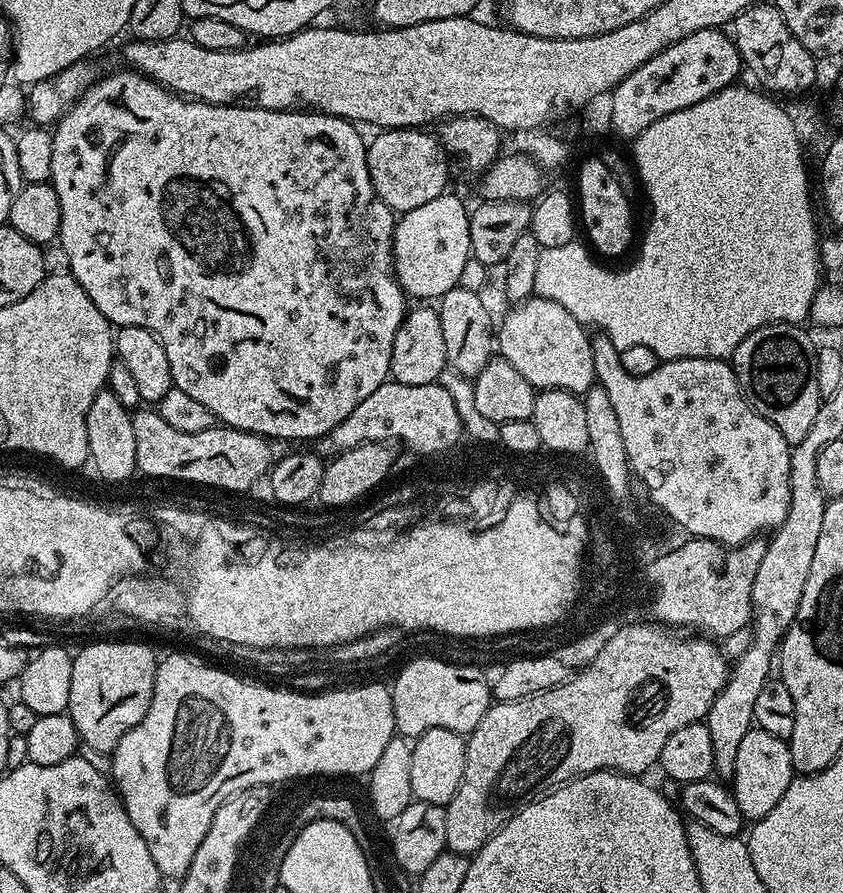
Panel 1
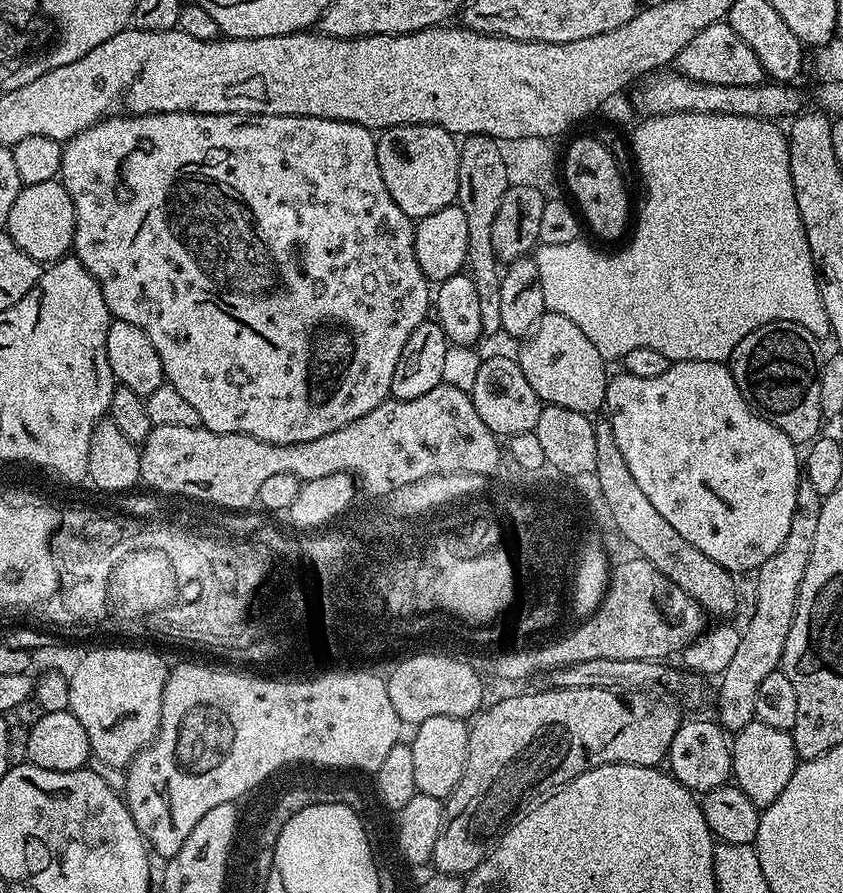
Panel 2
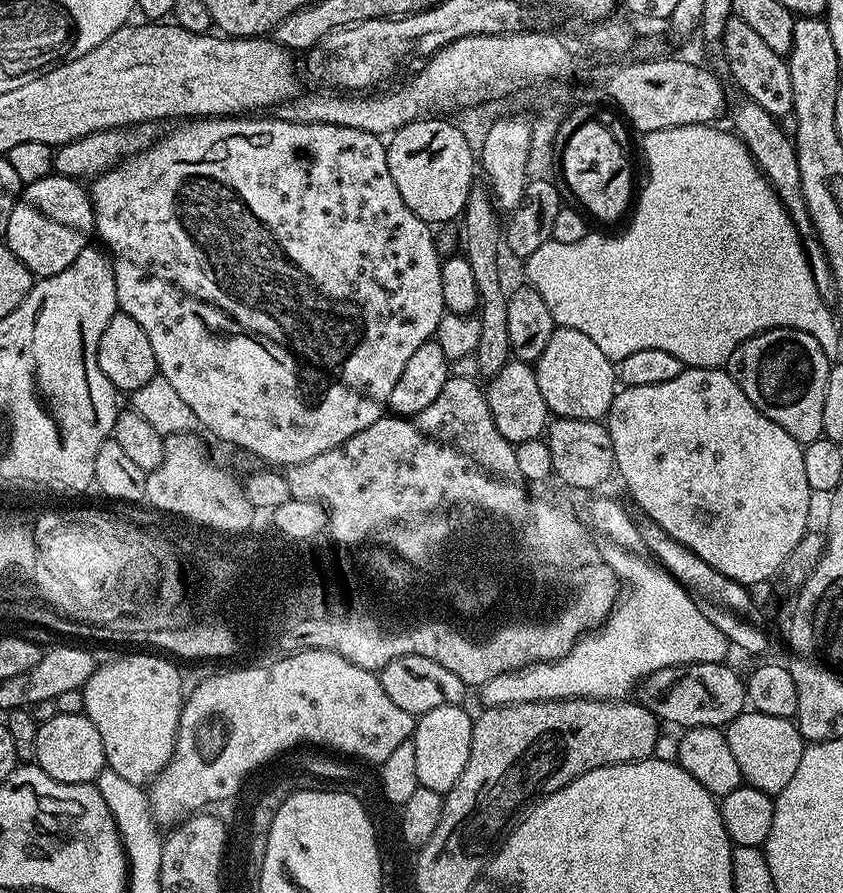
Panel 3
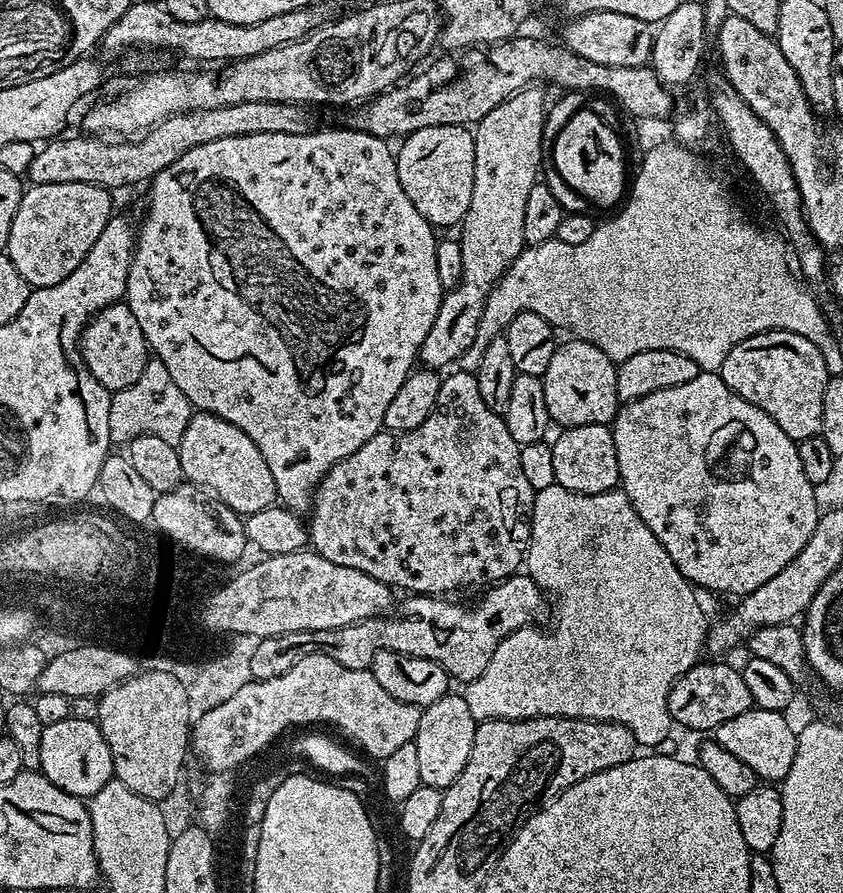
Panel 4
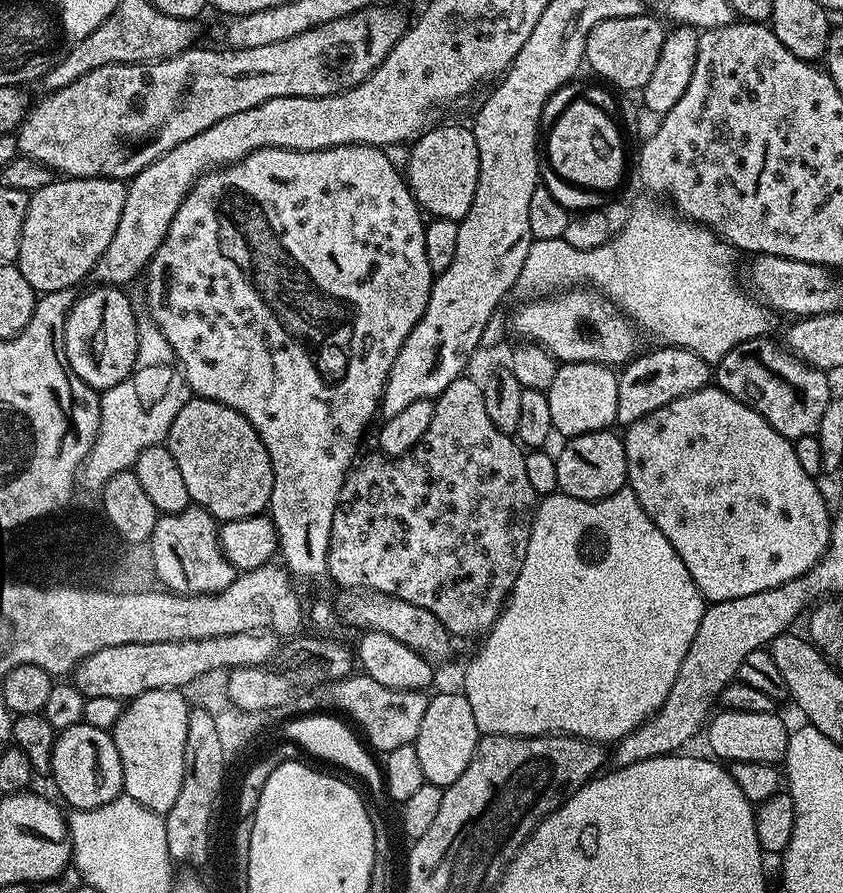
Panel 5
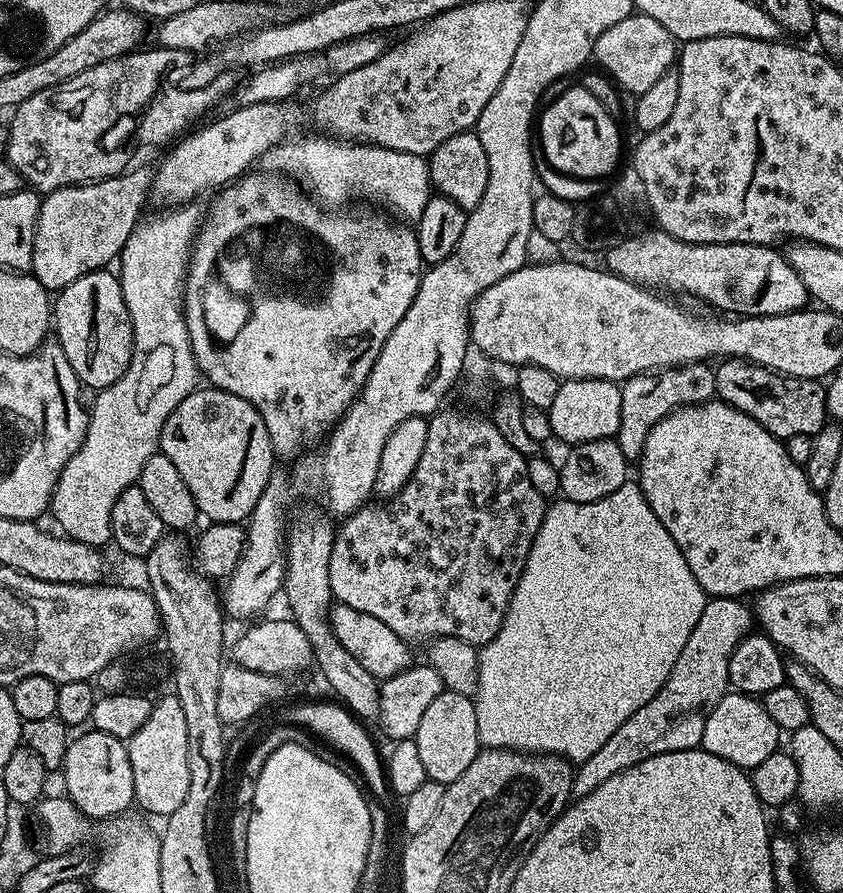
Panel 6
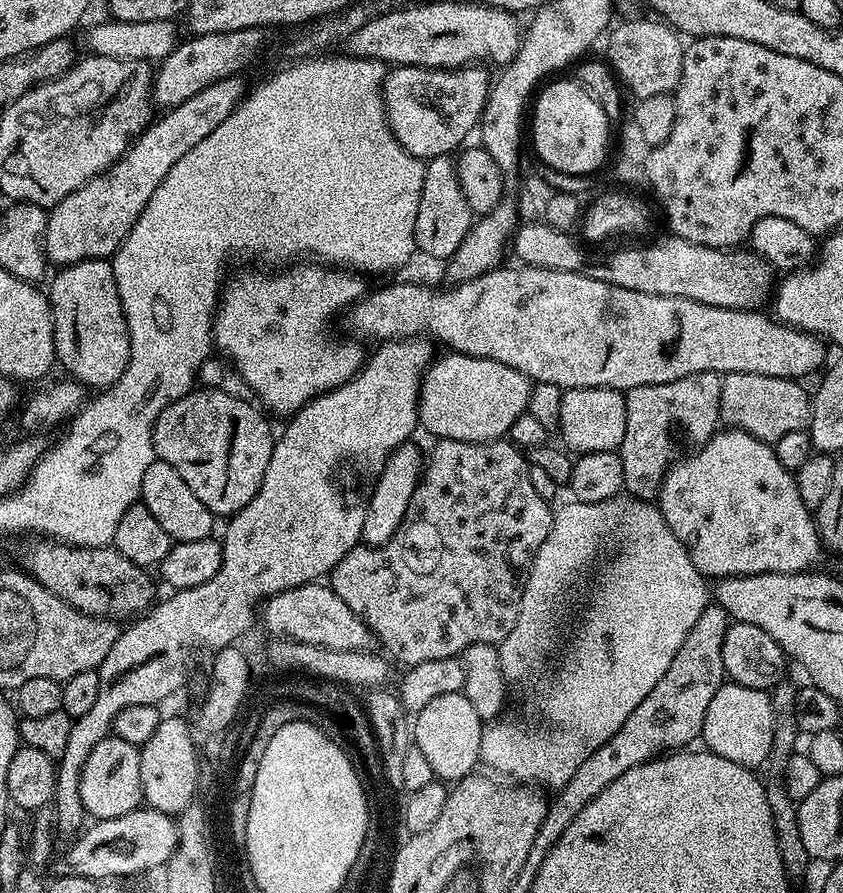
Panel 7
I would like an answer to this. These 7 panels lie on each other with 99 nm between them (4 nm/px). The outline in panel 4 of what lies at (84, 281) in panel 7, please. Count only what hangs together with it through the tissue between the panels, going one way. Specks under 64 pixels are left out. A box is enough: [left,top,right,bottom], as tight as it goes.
[78,302,150,393]

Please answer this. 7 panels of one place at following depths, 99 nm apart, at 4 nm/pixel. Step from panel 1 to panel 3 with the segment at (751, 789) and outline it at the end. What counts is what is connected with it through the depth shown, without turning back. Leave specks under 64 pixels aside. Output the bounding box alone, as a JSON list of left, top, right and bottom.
[726,710,806,798]

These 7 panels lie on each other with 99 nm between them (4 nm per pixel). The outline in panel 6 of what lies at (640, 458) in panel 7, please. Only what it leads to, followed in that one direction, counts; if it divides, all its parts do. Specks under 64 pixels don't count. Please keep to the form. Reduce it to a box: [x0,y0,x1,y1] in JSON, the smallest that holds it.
[614,363,716,458]

